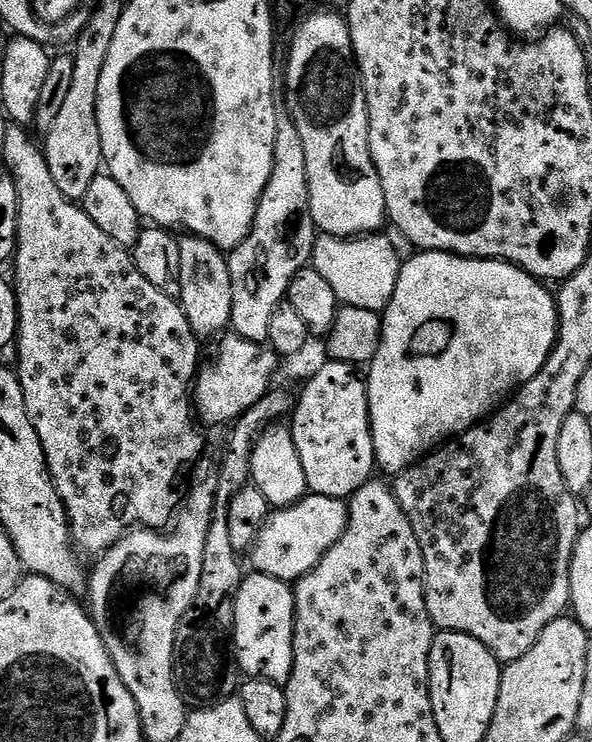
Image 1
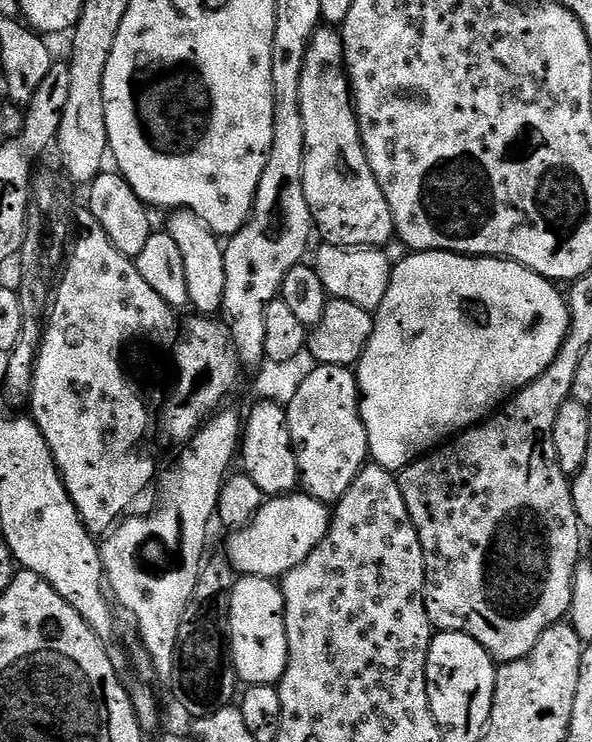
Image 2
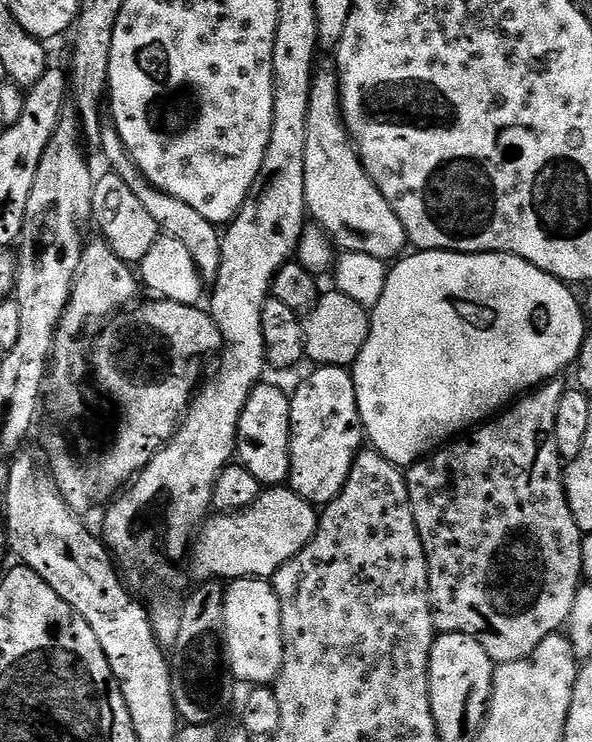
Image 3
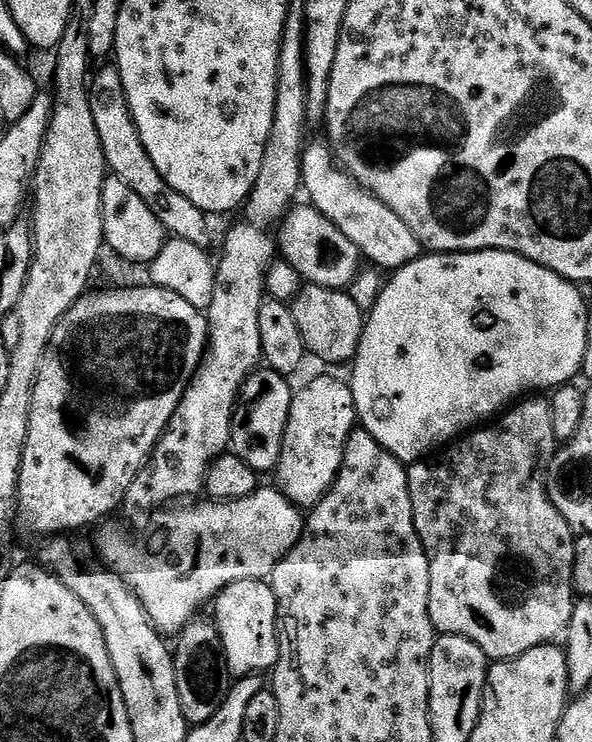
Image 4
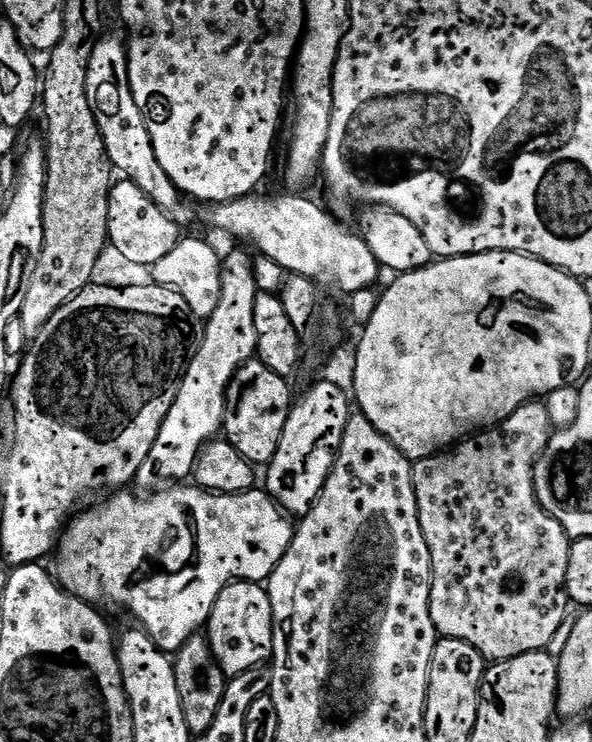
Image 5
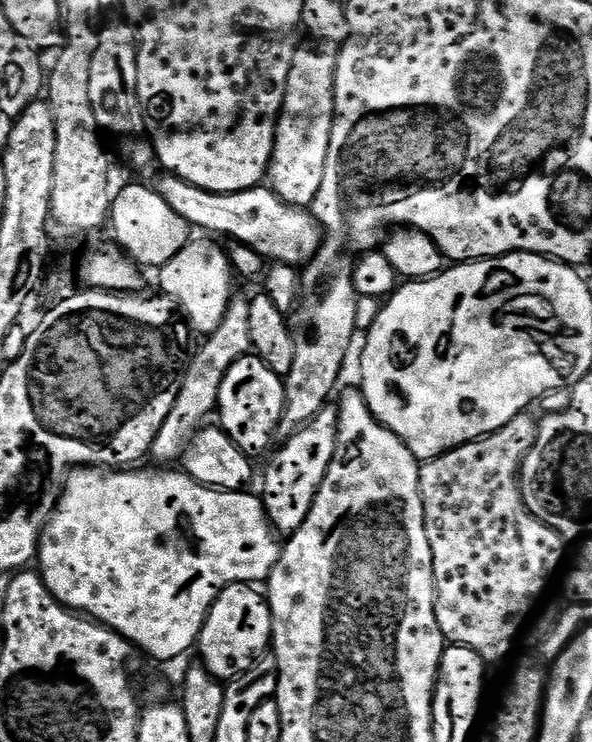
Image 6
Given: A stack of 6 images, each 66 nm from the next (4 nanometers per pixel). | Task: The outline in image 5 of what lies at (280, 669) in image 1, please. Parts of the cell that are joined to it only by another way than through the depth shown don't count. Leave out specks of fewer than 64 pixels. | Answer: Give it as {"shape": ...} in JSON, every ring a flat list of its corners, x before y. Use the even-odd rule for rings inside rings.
{"shape":[[250,580,228,584,208,615,206,635,218,666,231,678,272,659,272,607,267,587]]}

